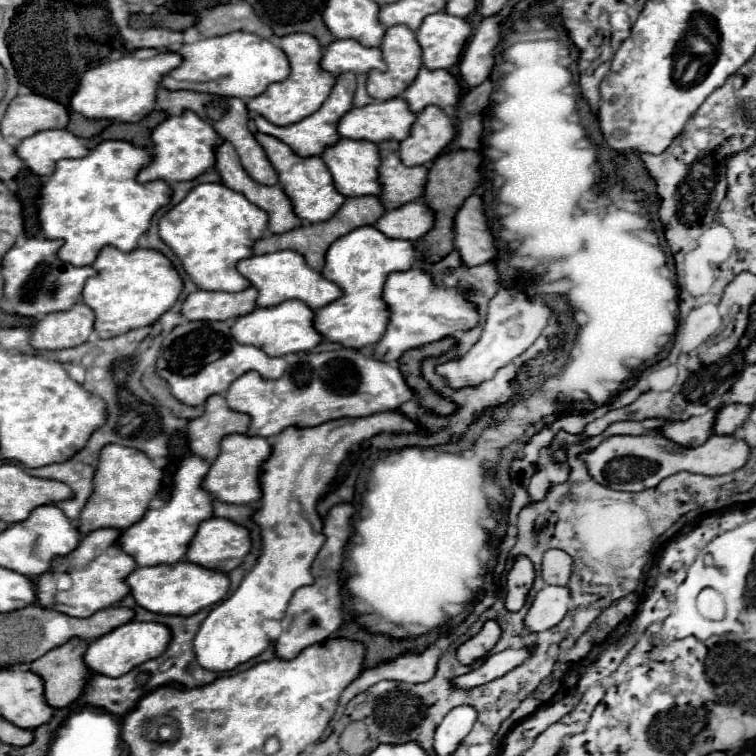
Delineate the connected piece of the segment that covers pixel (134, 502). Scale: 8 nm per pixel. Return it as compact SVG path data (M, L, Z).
M121 444L103 446L95 468L93 494L89 496L77 520L79 534L87 536L89 530L99 530L99 528L123 530L135 524L135 520L141 520L143 512L147 512L149 508L149 502L159 492L161 478L163 478L163 472L153 466L153 462L147 458L145 452L139 452L137 448L121 446Z

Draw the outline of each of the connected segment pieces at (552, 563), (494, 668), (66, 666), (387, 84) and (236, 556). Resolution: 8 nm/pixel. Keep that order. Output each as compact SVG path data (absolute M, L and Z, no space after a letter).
M547 550L543 554L541 568L543 568L541 576L543 576L545 584L565 586L569 582L571 572L573 572L573 560L563 550Z
M519 648L519 650L503 650L499 654L493 654L489 658L483 660L483 664L463 676L455 676L451 680L451 686L457 690L467 690L467 688L475 688L481 684L487 684L503 674L507 674L509 670L517 668L523 660L529 658L529 650L527 648Z
M75 638L75 640L69 640L67 644L63 644L59 648L53 648L45 656L37 658L35 662L31 662L29 670L35 672L37 676L41 676L43 686L45 686L43 696L51 708L65 708L71 702L75 702L79 698L79 694L83 692L85 680L89 676L89 670L85 668L85 662L83 662L83 652L87 650L87 646L89 646L89 642Z
M391 26L385 30L383 42L381 42L381 52L383 52L383 60L387 64L385 72L379 70L371 70L367 74L367 94L375 100L389 100L389 98L397 98L403 94L403 90L411 84L411 80L415 80L419 68L421 68L421 48L415 40L415 32L409 30L407 26Z
M209 518L203 524L199 524L197 534L193 536L193 540L185 552L185 560L193 562L201 568L209 568L209 570L227 574L243 562L243 558L249 554L249 550L251 550L251 538L249 538L247 528L237 526L235 522L225 520L225 518Z

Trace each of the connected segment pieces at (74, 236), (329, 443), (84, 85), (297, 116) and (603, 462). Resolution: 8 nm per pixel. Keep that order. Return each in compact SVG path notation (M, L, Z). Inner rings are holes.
M121 140L101 142L85 158L59 160L37 200L43 236L49 240L63 240L57 252L59 260L75 266L91 266L103 246L115 246L123 252L137 248L137 240L147 232L153 214L157 208L165 206L171 196L163 180L149 184L139 184L135 180L137 172L149 162L149 150Z
M379 412L365 418L331 420L315 428L291 426L271 438L271 456L263 462L259 472L261 506L251 514L251 520L261 528L261 556L253 570L243 578L241 586L229 598L219 602L203 620L195 636L195 654L203 668L229 672L239 664L257 658L271 642L263 632L261 622L267 618L281 620L293 592L313 584L311 564L325 542L325 536L321 534L323 520L315 506L337 476L337 468L351 448L377 434L417 430L419 426L401 412Z
M161 50L153 58L137 60L133 56L123 56L115 62L99 64L87 68L79 80L79 88L71 98L71 108L85 118L107 118L121 122L139 122L155 108L155 94L163 74L171 72L181 64L181 56L175 52Z
M307 34L283 36L281 50L285 52L285 56L289 60L291 74L287 76L287 80L271 84L263 94L251 98L247 102L247 110L261 114L275 126L289 126L289 124L297 124L299 120L307 118L311 112L321 108L321 104L327 100L327 96L335 84L335 78L329 72L321 70L321 66L319 66L321 46L313 36L307 36Z
M643 434L643 436L611 436L603 440L597 448L579 454L591 478L611 490L621 492L641 492L657 486L663 478L677 474L681 470L693 474L729 474L741 468L749 458L749 446L745 442L733 442L729 436L711 436L699 448L681 448L663 436Z

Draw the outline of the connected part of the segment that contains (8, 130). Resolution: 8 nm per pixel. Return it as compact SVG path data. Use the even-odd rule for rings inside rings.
M39 94L17 96L9 102L1 120L1 132L7 138L25 140L37 132L51 128L65 128L69 114L65 106Z

